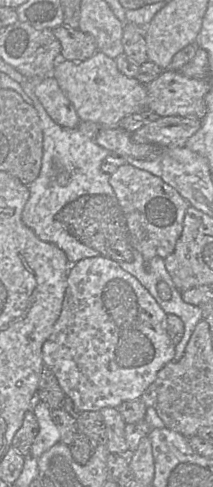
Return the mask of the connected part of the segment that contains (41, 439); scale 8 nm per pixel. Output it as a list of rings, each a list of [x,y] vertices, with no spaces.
[[[35,400],[32,410],[39,425],[39,432],[32,444],[30,455],[39,459],[42,454],[60,442],[60,432],[52,421],[50,408],[45,403]]]

